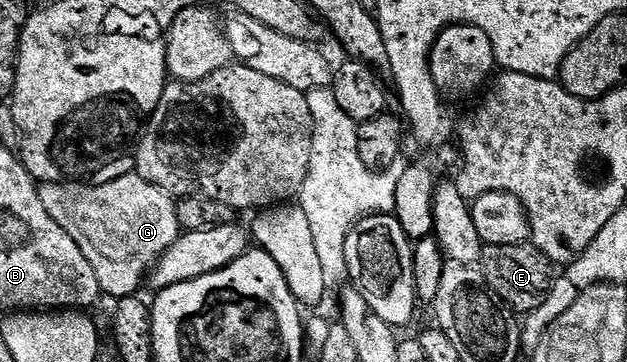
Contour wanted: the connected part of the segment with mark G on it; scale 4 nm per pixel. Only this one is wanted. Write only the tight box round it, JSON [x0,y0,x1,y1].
[39,172,181,300]

